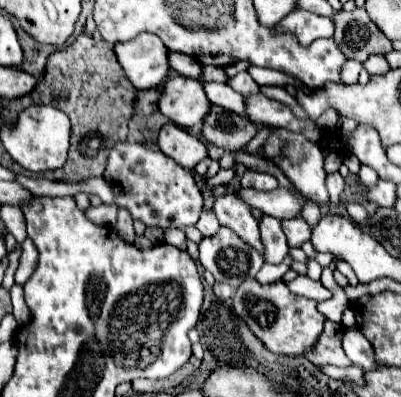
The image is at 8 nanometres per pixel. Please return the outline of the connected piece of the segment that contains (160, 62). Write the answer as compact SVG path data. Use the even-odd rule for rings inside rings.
M140 33L136 39L114 47L124 73L136 89L160 87L170 75L168 47L154 33Z

